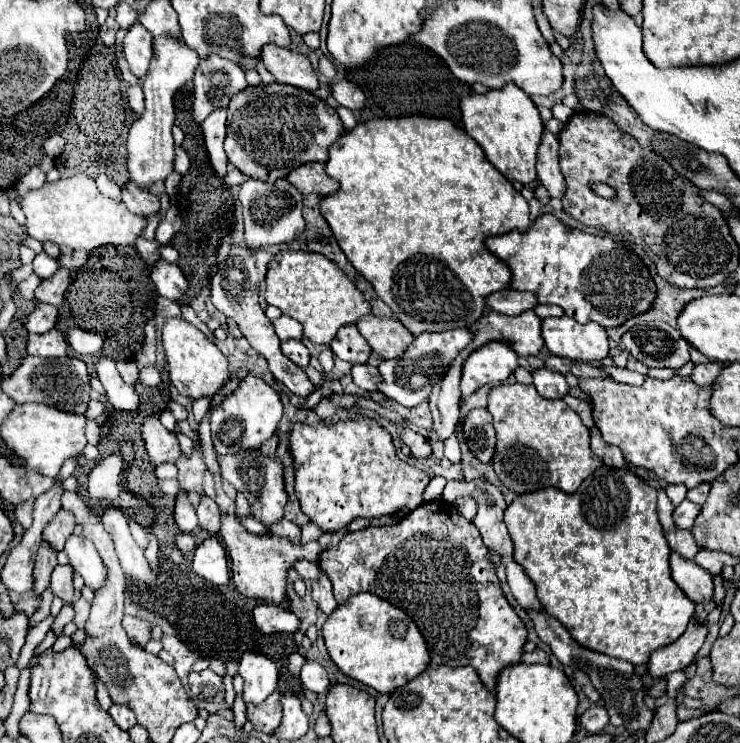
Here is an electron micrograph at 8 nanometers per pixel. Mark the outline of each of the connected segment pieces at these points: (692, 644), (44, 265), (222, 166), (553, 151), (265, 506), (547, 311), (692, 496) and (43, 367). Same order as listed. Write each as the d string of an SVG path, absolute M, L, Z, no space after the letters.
M693 618L681 638L651 654L651 660L647 664L651 676L659 678L677 670L685 670L695 660L699 648L705 642L705 636L707 636L707 626L701 624L697 618Z
M45 252L37 254L35 260L33 260L33 272L39 276L39 278L47 278L47 276L53 276L59 268L59 262L51 256L47 256Z
M219 108L213 114L209 114L209 118L201 124L209 164L211 164L217 178L223 178L225 172L227 172L227 156L225 156L225 150L223 150L225 116L227 116L227 110Z
M543 132L537 150L537 178L547 188L549 196L563 198L565 178L559 170L559 140L551 132Z
M257 448L251 452L237 452L231 456L217 454L217 462L221 468L223 480L231 482L249 500L253 516L257 520L271 526L283 518L283 508L287 504L287 492L285 492L285 482L283 482L283 464L279 458L269 458Z
M539 304L535 308L539 318L549 318L549 316L563 316L563 310L559 306L551 306L551 304Z
M705 482L705 484L701 484L701 486L693 488L693 490L689 490L689 492L687 492L687 500L691 500L691 502L703 506L705 500L707 500L707 496L709 496L709 490L711 490L711 484Z
M27 356L21 366L1 382L3 392L7 392L17 404L23 402L43 402L49 406L55 406L65 412L87 412L89 400L91 400L91 376L83 360L65 356L65 358L33 358Z

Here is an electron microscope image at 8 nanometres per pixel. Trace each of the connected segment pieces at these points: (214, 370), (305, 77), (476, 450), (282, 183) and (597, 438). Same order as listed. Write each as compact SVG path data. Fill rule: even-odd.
M167 318L165 320L163 348L165 348L165 356L167 356L167 368L169 368L171 384L181 394L191 396L191 398L213 396L225 384L225 380L229 376L227 358L201 330L197 330L187 320L183 320L183 318Z
M267 44L263 48L261 62L277 78L277 82L291 84L307 92L315 92L319 88L317 68L307 54L299 54L287 48L279 48L275 44Z
M475 408L463 422L463 436L475 458L489 462L495 452L495 430L487 408Z
M279 178L275 180L273 184L269 182L257 182L257 180L247 180L241 184L239 188L239 200L241 200L241 206L243 206L243 218L245 218L245 242L249 248L255 248L255 250L265 250L267 246L273 246L273 244L289 244L293 242L305 228L305 220L303 220L303 194L291 186L285 178Z
M591 428L591 450L603 460L605 466L609 468L625 468L627 462L623 460L623 454L619 452L619 448L609 446L603 438L601 432L597 428Z

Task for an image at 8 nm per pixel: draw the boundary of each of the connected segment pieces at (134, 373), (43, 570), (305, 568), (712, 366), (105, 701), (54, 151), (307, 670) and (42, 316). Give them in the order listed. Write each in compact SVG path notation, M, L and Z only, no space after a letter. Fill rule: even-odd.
M119 360L120 365L117 366L117 372L121 379L129 384L129 386L136 387L138 378L138 369L134 360Z
M43 540L35 556L35 592L37 594L41 594L49 586L49 578L55 566L57 566L57 550L45 544Z
M299 560L299 562L295 562L293 568L299 572L299 576L303 578L303 580L309 580L309 582L315 580L315 578L319 576L319 568L317 568L317 564L313 564L313 562L307 560Z
M707 362L707 364L697 364L693 368L693 374L691 374L691 380L697 382L699 386L707 386L711 384L711 380L715 380L715 376L721 372L723 364L719 362Z
M95 676L95 686L97 686L97 700L99 700L99 704L101 704L101 708L103 710L107 710L109 708L109 704L113 702L111 698L109 698L109 692L107 692L107 688L105 688L105 684Z
M51 136L47 142L45 142L45 154L49 156L49 158L57 158L61 152L63 152L63 148L65 148L65 140L61 138L61 136Z
M305 656L305 664L301 668L299 678L301 678L303 686L313 690L315 694L327 692L327 688L329 688L329 678L327 678L325 668L319 662L315 662L313 658L309 658L309 656Z
M37 304L37 308L29 314L27 318L27 330L29 332L37 332L43 334L47 330L51 330L57 322L57 308L51 304Z

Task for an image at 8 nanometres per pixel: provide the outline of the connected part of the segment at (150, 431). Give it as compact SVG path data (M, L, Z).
M149 416L143 420L143 428L141 428L149 458L155 466L163 464L163 462L175 462L177 458L181 458L181 450L179 450L179 440L173 432L169 432L157 416Z

